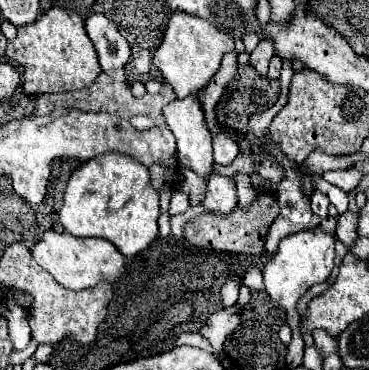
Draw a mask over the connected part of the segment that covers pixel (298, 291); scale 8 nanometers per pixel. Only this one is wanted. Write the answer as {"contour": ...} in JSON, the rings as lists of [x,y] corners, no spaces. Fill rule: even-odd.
{"contour":[[[315,227],[315,229],[307,229],[307,231],[287,235],[279,243],[279,249],[273,255],[273,259],[263,269],[265,291],[271,297],[273,305],[285,309],[287,321],[289,321],[293,331],[301,323],[299,315],[295,313],[295,303],[299,301],[299,297],[309,287],[313,287],[317,283],[325,283],[329,279],[333,267],[335,267],[335,263],[333,263],[335,261],[335,241],[337,241],[335,235],[327,233],[323,227]]]}

